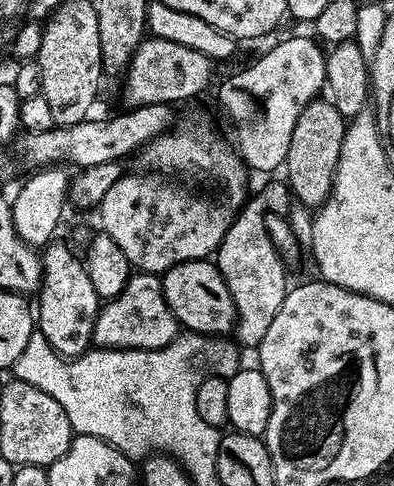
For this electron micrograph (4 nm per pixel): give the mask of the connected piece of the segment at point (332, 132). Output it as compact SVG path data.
M323 97L314 99L300 113L283 164L284 171L287 171L287 186L300 206L319 209L329 200L339 152L346 143L347 127L347 120L342 117L332 100Z

